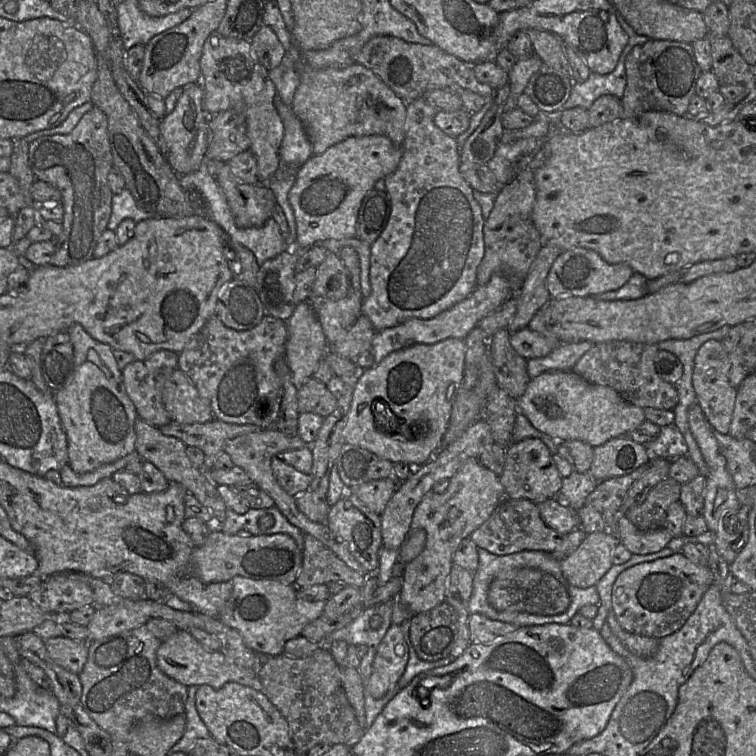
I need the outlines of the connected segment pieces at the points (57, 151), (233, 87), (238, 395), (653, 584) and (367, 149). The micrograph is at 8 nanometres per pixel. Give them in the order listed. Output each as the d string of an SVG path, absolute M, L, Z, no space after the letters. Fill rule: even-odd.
M93 106L71 133L42 136L29 144L29 167L36 180L55 187L62 197L62 232L54 238L55 252L49 263L51 266L74 266L93 258L94 249L107 229L113 195L107 183L113 167L107 127L105 113Z
M217 31L211 33L204 42L200 69L201 85L205 92L203 110L208 111L210 115L216 115L228 109L242 111L246 118L247 135L250 140L249 150L257 160L259 184L267 184L280 167L279 148L284 136L284 124L275 106L275 97L278 92L270 79L269 71L255 59L248 41L227 38Z
M214 315L178 354L178 368L195 386L200 396L208 401L217 420L258 428L273 427L283 398L282 380L274 364L286 354L287 338L287 323L270 315L265 315L258 326L246 331L228 328Z
M673 553L621 572L612 587L611 612L627 632L662 638L685 624L712 584L713 574L707 566L697 565L681 553Z
M368 135L361 137L349 137L331 147L320 155L313 155L310 157L296 172L295 182L291 187L288 200L293 208L295 220L296 220L296 242L295 246L299 248L308 248L315 244L321 244L326 240L335 239L347 239L357 237L357 217L359 207L364 196L371 189L375 188L376 184L380 180L384 180L387 176L392 174L398 167L402 157L402 149L400 146L396 146L388 137L383 135Z

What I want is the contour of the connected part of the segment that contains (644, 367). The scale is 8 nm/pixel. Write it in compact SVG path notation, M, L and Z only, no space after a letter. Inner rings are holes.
M625 340L594 343L577 361L572 372L590 383L613 388L624 400L633 405L673 410L678 404L678 391L674 385L664 382L657 375L654 359L658 351L657 344Z

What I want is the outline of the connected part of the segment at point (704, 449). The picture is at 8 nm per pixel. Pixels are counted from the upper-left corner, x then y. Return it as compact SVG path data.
M698 402L690 407L688 411L688 422L690 431L696 440L707 465L707 474L702 475L705 477L705 502L702 516L705 519L708 530L715 536L718 532L720 532L720 526L718 523L723 515L725 515L723 512L724 510L730 510L728 511L728 515L730 517L729 519L734 527L739 529L739 521L736 513L740 507L740 503L736 497L736 488L730 474L726 469L726 459L720 453L717 442L713 437L712 433L714 432L714 429L707 421Z

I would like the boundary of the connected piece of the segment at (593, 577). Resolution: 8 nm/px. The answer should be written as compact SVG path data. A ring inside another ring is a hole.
M608 530L584 535L580 545L561 561L567 583L581 589L596 586L613 565L612 552L619 543L617 535Z

